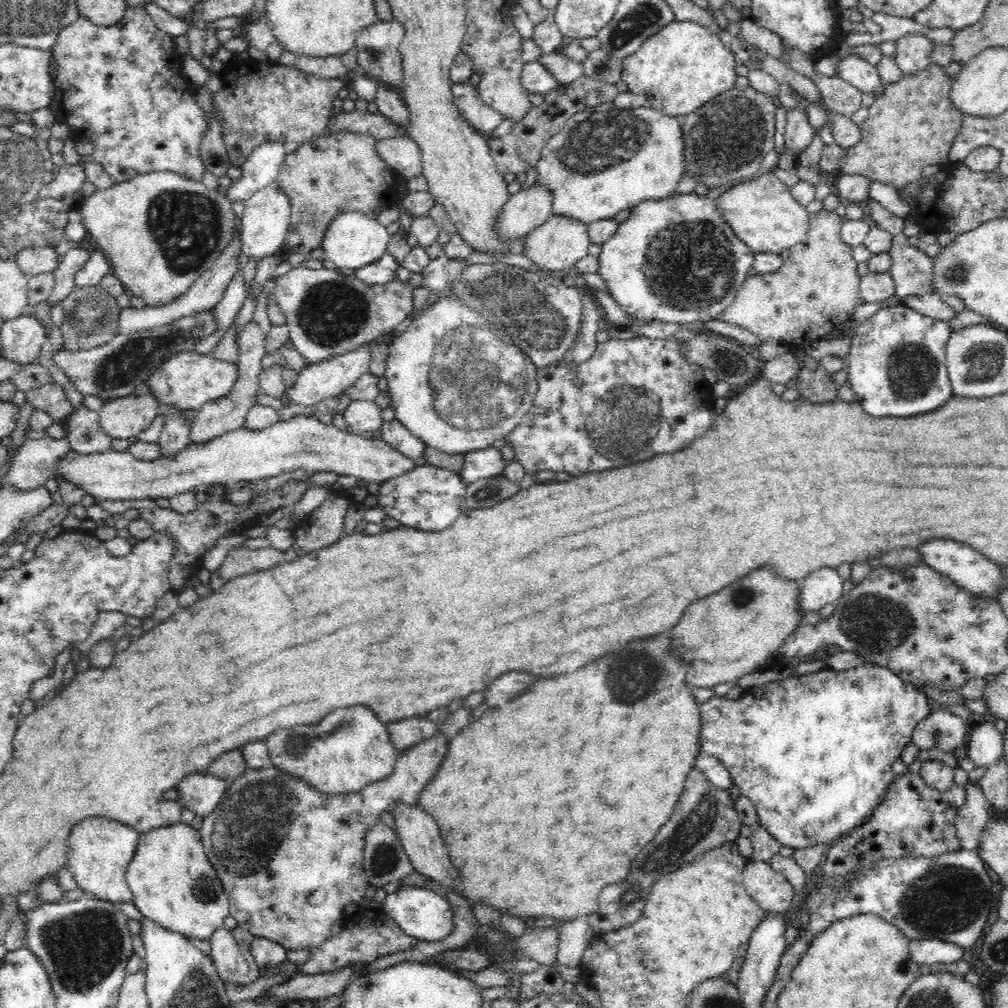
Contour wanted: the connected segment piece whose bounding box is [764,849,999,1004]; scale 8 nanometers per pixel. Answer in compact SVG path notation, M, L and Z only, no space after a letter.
M960 849L954 852L944 853L941 855L936 855L933 857L924 857L924 855L920 855L919 857L908 857L908 858L899 858L899 859L882 859L878 862L875 862L875 865L870 865L865 869L856 869L855 873L852 873L849 876L849 883L845 889L838 891L838 887L832 887L832 885L826 885L824 881L822 881L822 877L819 877L819 873L817 877L814 879L814 888L811 888L806 894L808 898L807 908L808 913L810 913L810 923L806 926L806 930L804 930L804 926L800 926L799 934L796 937L796 940L793 944L788 944L786 951L782 955L780 967L777 969L776 979L774 980L774 984L770 987L770 990L766 992L766 998L764 998L764 1003L774 1002L777 996L784 990L784 987L788 985L788 982L791 978L791 973L794 971L794 968L800 963L801 956L807 953L808 948L813 944L813 941L828 928L831 928L837 921L859 915L866 914L874 914L880 916L880 918L888 921L888 923L892 924L900 933L904 934L904 937L908 939L908 941L947 941L952 942L952 944L958 945L958 947L971 947L976 942L980 942L983 938L984 927L986 926L986 922L988 920L988 916L990 916L990 910L994 905L997 905L999 900L996 892L994 892L994 882L992 879L988 878L986 873L986 866L984 866L983 858L979 855L979 851L969 851L966 849Z

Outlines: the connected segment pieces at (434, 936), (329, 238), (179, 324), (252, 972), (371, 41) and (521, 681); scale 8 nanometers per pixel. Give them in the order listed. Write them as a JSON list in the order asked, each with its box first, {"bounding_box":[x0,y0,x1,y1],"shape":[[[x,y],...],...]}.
[{"bounding_box":[380,886,455,942],"shape":[[[394,886],[389,889],[386,899],[380,907],[383,912],[396,923],[407,936],[412,936],[419,941],[441,942],[454,932],[455,919],[453,906],[447,897],[422,886]]]},{"bounding_box":[320,211,390,270],"shape":[[[346,211],[336,216],[337,218],[328,226],[324,240],[320,247],[330,262],[339,268],[352,268],[357,270],[368,264],[375,263],[380,256],[387,252],[390,234],[384,224],[376,219],[366,216],[363,211]]]},{"bounding_box":[55,309,217,402],"shape":[[[212,309],[202,310],[188,316],[179,318],[171,323],[157,326],[153,329],[136,332],[136,334],[125,335],[116,334],[112,340],[100,346],[94,346],[86,351],[60,351],[55,354],[55,366],[58,366],[68,378],[72,379],[74,388],[83,396],[88,394],[96,395],[105,402],[115,398],[122,398],[134,394],[134,388],[146,383],[147,378],[171,356],[179,352],[194,351],[197,340],[212,334],[216,330],[217,324]]]},{"bounding_box":[209,928,261,985],"shape":[[[218,928],[209,941],[212,946],[211,959],[222,981],[248,985],[261,976],[252,953],[240,947],[231,930]]]},{"bounding_box":[355,18,404,86],"shape":[[[394,18],[360,30],[355,42],[359,70],[381,85],[400,86],[404,71],[399,46],[404,37],[404,27]]]},{"bounding_box":[486,672,538,706],"shape":[[[510,672],[500,676],[496,682],[492,682],[486,690],[486,702],[490,706],[500,706],[506,704],[508,700],[512,700],[516,694],[520,694],[522,690],[528,690],[532,682],[536,682],[538,676],[526,674],[526,672]]]}]

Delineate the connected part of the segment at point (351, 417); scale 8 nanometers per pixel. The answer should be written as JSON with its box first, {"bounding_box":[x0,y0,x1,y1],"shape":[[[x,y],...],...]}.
{"bounding_box":[343,401,384,435],"shape":[[[352,401],[343,412],[348,426],[347,431],[362,435],[363,432],[374,433],[376,430],[381,430],[384,424],[380,416],[381,410],[376,401]]]}

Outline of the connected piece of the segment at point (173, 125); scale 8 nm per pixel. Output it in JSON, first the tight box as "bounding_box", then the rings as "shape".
{"bounding_box":[49,6,208,183],"shape":[[[143,6],[128,7],[124,18],[117,24],[103,26],[93,24],[88,18],[80,17],[73,24],[59,32],[56,44],[50,50],[55,60],[58,76],[55,78],[56,93],[49,106],[54,115],[55,122],[65,124],[71,131],[70,136],[76,137],[78,140],[83,138],[90,138],[92,140],[93,154],[95,162],[101,164],[106,172],[114,178],[115,183],[124,182],[134,178],[134,176],[148,174],[150,172],[172,171],[180,176],[187,177],[190,180],[201,181],[202,176],[206,174],[206,166],[200,157],[200,145],[202,138],[208,130],[208,121],[205,117],[204,111],[192,98],[195,89],[190,84],[190,80],[183,75],[182,57],[176,49],[173,36],[159,30],[154,24],[154,20],[146,13]]]}

